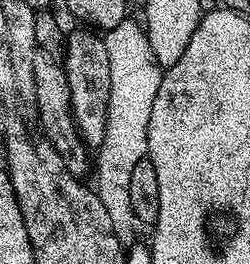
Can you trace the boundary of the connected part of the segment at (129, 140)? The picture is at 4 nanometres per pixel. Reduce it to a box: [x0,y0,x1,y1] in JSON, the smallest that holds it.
[92,22,163,245]

